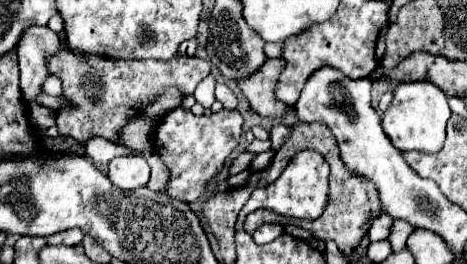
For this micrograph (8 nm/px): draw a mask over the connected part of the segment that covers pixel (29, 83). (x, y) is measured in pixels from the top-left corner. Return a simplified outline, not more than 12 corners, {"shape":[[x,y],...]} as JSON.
{"shape":[[32,25],[22,33],[16,55],[26,101],[42,93],[50,75],[46,55],[60,37]]}

